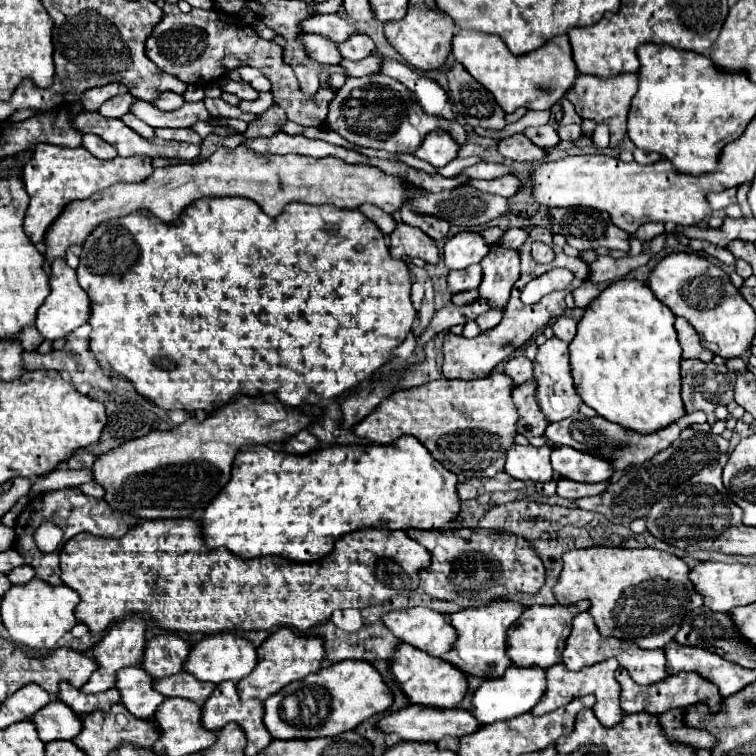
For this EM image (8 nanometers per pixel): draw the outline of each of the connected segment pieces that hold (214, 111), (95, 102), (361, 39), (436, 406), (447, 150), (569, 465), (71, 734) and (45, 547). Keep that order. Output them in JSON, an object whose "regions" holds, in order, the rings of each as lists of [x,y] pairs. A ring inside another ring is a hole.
{"regions":[[[[204,98],[204,104],[208,108],[208,112],[216,118],[240,118],[244,122],[250,122],[252,118],[256,118],[254,114],[244,114],[238,110],[238,106],[228,106],[224,100],[220,98]]],[[[108,84],[108,86],[100,86],[100,88],[90,88],[82,94],[80,102],[84,104],[84,110],[88,112],[94,112],[98,110],[108,98],[112,96],[118,96],[118,94],[126,94],[128,88],[126,86],[120,86],[120,84]]],[[[354,34],[354,36],[350,36],[346,42],[340,42],[340,44],[338,44],[338,50],[340,50],[340,54],[342,54],[344,58],[362,60],[362,58],[374,54],[376,46],[374,46],[374,42],[372,42],[370,36],[366,36],[366,34]]],[[[494,372],[484,380],[440,378],[418,388],[396,390],[362,422],[358,422],[354,432],[376,444],[390,444],[398,436],[410,434],[418,438],[430,454],[456,476],[496,476],[504,470],[508,448],[514,444],[516,436],[518,410],[512,402],[512,388],[514,382],[510,376]],[[448,456],[464,458],[448,460]]],[[[434,130],[432,134],[428,134],[424,138],[420,148],[416,152],[412,152],[412,156],[430,162],[436,168],[442,168],[450,160],[456,158],[456,152],[458,152],[456,142],[452,142],[452,138],[448,138],[448,134],[444,134],[444,130]]],[[[554,446],[552,468],[558,476],[576,482],[606,482],[614,474],[610,460],[602,456],[582,454],[570,446]]],[[[60,700],[46,704],[32,716],[36,730],[44,742],[50,740],[74,740],[82,730],[80,716]]],[[[44,521],[34,533],[34,540],[42,552],[56,552],[62,542],[62,530],[56,524]]]]}

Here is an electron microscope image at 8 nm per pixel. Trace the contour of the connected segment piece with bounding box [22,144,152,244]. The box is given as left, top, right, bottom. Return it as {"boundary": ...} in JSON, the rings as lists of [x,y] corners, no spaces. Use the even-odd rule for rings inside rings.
{"boundary":[[[36,144],[32,160],[22,170],[22,180],[26,184],[26,192],[30,196],[30,204],[24,218],[26,236],[38,244],[42,242],[48,226],[56,220],[60,210],[72,200],[90,198],[94,192],[100,192],[118,182],[142,182],[152,174],[152,158],[150,156],[116,156],[112,160],[98,160],[88,154],[88,150],[80,148],[64,148],[64,146],[44,146]]]}

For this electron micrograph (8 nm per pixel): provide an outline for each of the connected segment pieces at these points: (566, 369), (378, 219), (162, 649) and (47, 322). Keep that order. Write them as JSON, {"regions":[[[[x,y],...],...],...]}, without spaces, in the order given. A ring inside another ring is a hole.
{"regions":[[[[550,338],[538,348],[538,354],[534,358],[534,380],[538,382],[536,398],[538,398],[538,404],[544,412],[544,416],[548,418],[548,422],[560,422],[578,412],[578,404],[582,400],[574,390],[574,382],[572,382],[572,374],[570,374],[570,352],[568,352],[566,342],[558,340],[558,338]]],[[[360,206],[360,212],[362,214],[366,214],[384,234],[390,234],[392,230],[394,230],[394,226],[396,226],[396,220],[390,216],[390,214],[384,214],[382,210],[378,210],[376,206]]],[[[160,634],[148,640],[144,650],[144,670],[152,674],[152,678],[172,676],[184,670],[184,662],[190,652],[190,642],[180,638],[178,634]]],[[[56,260],[50,266],[50,294],[44,300],[44,304],[38,308],[38,318],[36,318],[36,328],[46,340],[58,340],[76,330],[80,324],[88,322],[90,318],[90,308],[92,300],[88,292],[78,284],[76,272],[68,268],[64,260]]]]}

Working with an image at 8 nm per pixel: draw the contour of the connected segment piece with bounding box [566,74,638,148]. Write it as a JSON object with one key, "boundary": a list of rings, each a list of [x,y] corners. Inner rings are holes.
{"boundary":[[[620,74],[616,78],[610,78],[608,82],[600,82],[600,78],[588,78],[588,76],[576,76],[574,86],[568,90],[566,98],[574,104],[580,118],[594,120],[596,124],[606,124],[610,128],[610,148],[618,148],[624,142],[626,136],[626,114],[630,108],[630,100],[638,90],[638,76],[636,74]]]}

